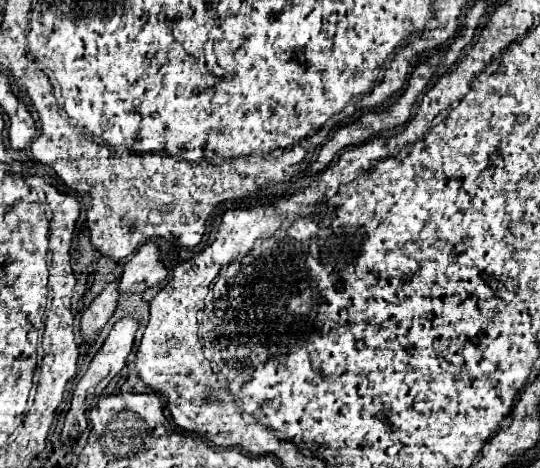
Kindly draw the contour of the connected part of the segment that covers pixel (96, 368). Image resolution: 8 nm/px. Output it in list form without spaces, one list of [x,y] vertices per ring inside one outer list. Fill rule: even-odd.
[[[130,317],[120,319],[120,321],[112,327],[112,331],[110,331],[106,343],[102,345],[102,349],[100,349],[100,351],[94,355],[94,359],[90,361],[88,371],[86,371],[84,377],[78,381],[78,385],[76,385],[76,389],[74,389],[74,395],[72,395],[72,407],[70,407],[68,415],[66,415],[66,423],[64,423],[64,429],[62,429],[62,441],[64,441],[64,443],[66,443],[68,437],[72,435],[72,421],[78,425],[78,431],[84,431],[84,429],[86,429],[86,407],[94,401],[94,397],[98,397],[98,395],[104,391],[104,387],[110,383],[110,379],[112,379],[114,375],[118,375],[120,369],[126,365],[126,357],[128,357],[128,353],[132,351],[132,343],[134,343],[136,331],[138,331],[138,321],[136,321],[136,319],[130,319]]]

